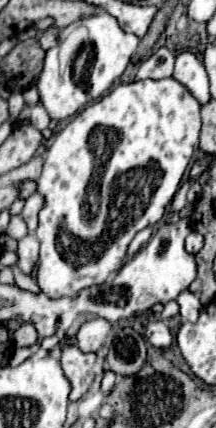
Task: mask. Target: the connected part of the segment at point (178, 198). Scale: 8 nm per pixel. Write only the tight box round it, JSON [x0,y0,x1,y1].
[171,180,191,210]

